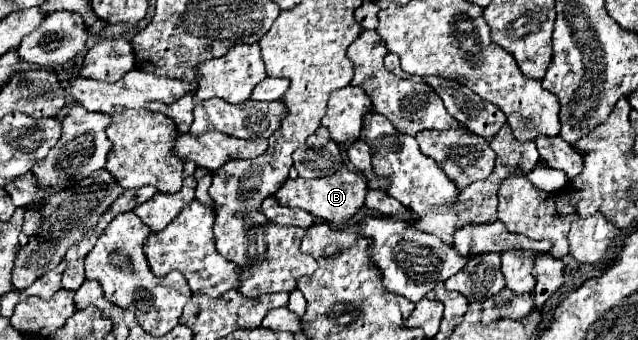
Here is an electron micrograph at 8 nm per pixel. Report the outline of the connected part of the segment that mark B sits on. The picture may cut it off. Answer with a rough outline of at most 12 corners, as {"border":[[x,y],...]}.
{"border":[[362,175],[288,179],[280,205],[348,227],[366,199]]}

